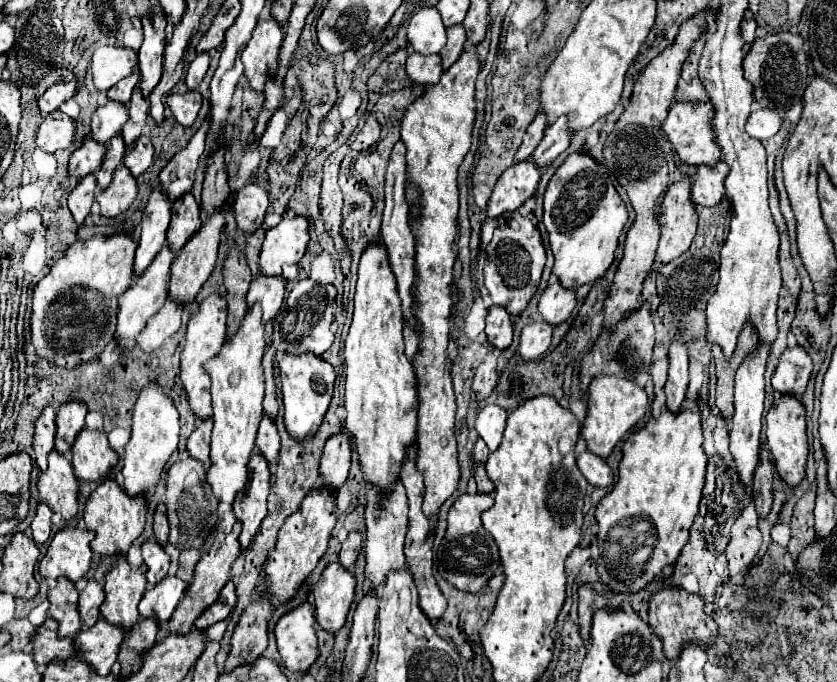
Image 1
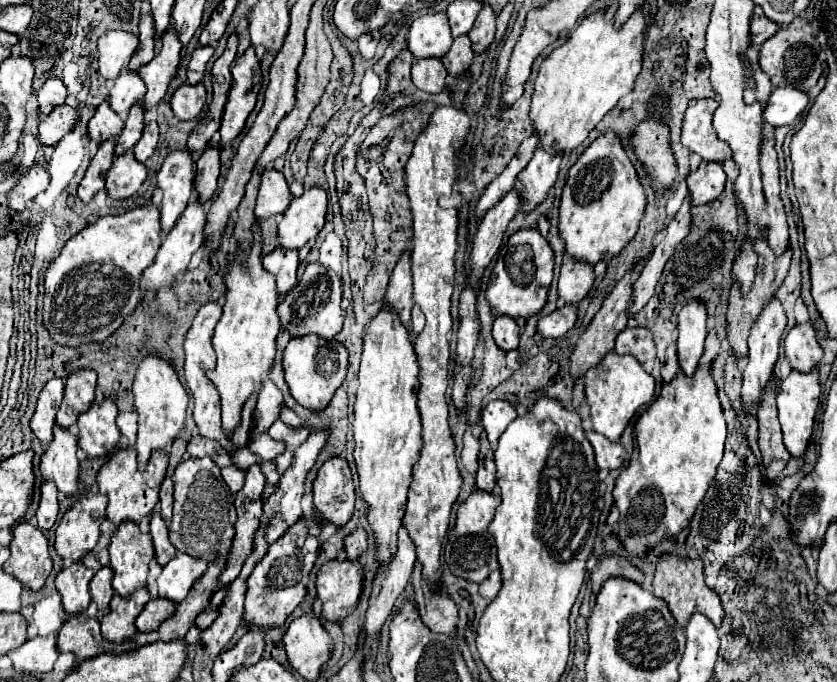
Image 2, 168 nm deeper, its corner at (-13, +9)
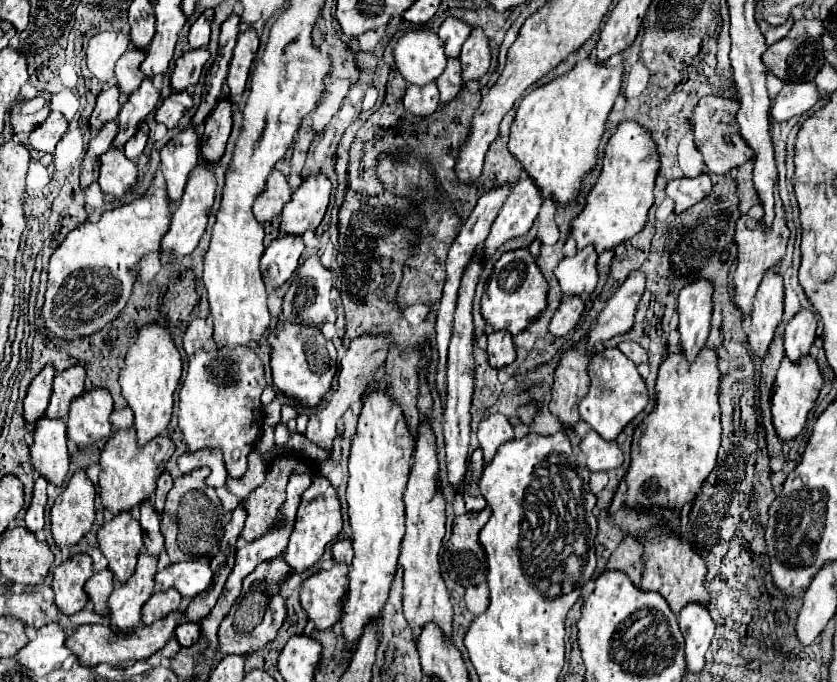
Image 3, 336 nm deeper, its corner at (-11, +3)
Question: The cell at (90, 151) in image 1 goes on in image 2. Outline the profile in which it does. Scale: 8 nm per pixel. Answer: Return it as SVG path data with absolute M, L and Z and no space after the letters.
M104 100L96 108L96 114L92 116L92 120L88 122L88 134L90 134L92 140L96 140L100 144L100 142L104 142L110 136L118 136L120 130L122 130L122 126L124 126L122 118L116 116L116 112Z

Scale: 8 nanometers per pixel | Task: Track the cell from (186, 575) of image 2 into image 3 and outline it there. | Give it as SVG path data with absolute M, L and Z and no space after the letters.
M176 562L156 574L156 590L176 588L182 596L196 596L210 586L212 570L206 562Z

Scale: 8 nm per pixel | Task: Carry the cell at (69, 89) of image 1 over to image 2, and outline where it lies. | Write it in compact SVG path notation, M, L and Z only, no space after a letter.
M50 78L44 82L37 94L38 110L40 114L50 114L54 106L64 104L66 98L66 86L60 78Z

